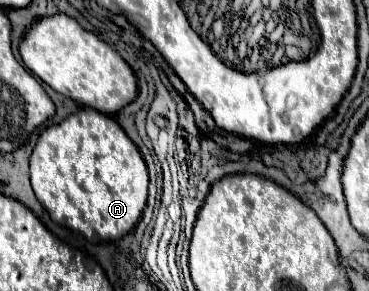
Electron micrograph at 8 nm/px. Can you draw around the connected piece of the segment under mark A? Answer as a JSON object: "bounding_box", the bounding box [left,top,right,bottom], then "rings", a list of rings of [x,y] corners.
{"bounding_box":[31,109,147,243],"rings":[[[79,109],[65,121],[47,127],[31,153],[31,187],[39,203],[49,211],[55,223],[81,233],[93,243],[117,241],[133,231],[147,203],[147,185],[147,165],[135,143],[113,117],[95,109]]]}

